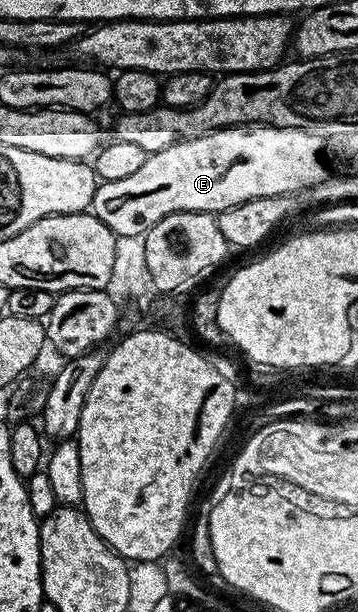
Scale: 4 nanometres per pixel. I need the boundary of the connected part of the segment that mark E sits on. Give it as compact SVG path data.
M240 125L222 127L217 131L207 131L192 139L169 145L161 153L148 155L145 165L121 181L100 182L90 205L90 210L117 237L136 235L142 237L161 217L178 211L205 211L218 213L228 211L233 205L253 201L261 197L278 195L299 195L304 189L322 183L329 172L323 168L323 159L319 150L324 140L311 131L302 131L296 127L269 127L266 125Z

